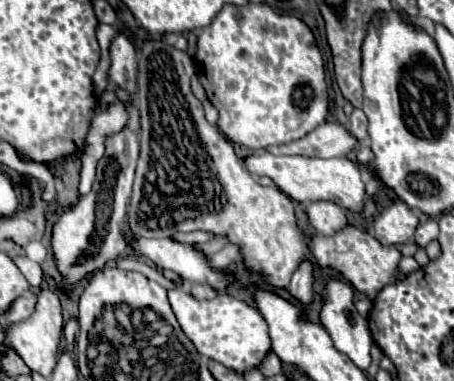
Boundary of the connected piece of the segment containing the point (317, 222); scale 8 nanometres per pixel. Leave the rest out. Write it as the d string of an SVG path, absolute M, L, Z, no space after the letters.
M311 202L307 206L307 216L313 228L323 236L333 236L347 226L345 210L333 202Z

